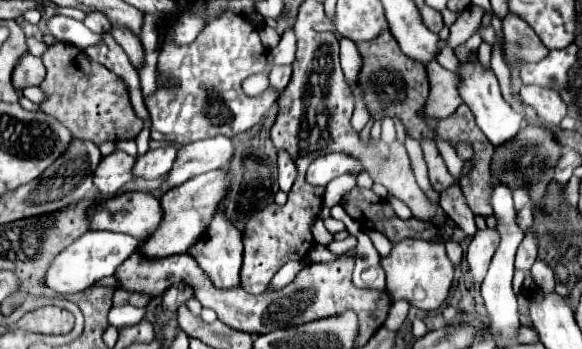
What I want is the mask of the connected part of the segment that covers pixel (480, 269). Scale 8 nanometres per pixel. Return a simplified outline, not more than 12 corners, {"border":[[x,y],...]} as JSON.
{"border":[[477,230],[467,248],[475,284],[485,278],[499,234]]}

